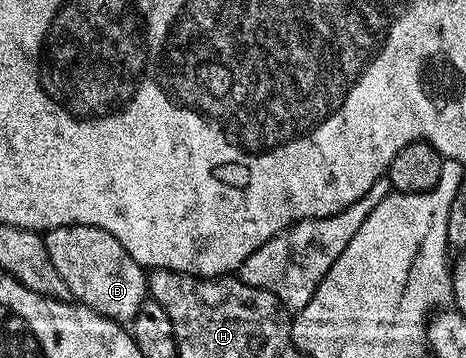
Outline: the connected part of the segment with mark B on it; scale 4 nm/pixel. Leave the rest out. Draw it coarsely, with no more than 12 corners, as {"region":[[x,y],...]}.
{"region":[[74,225],[44,235],[75,302],[131,324],[148,277],[118,237]]}

